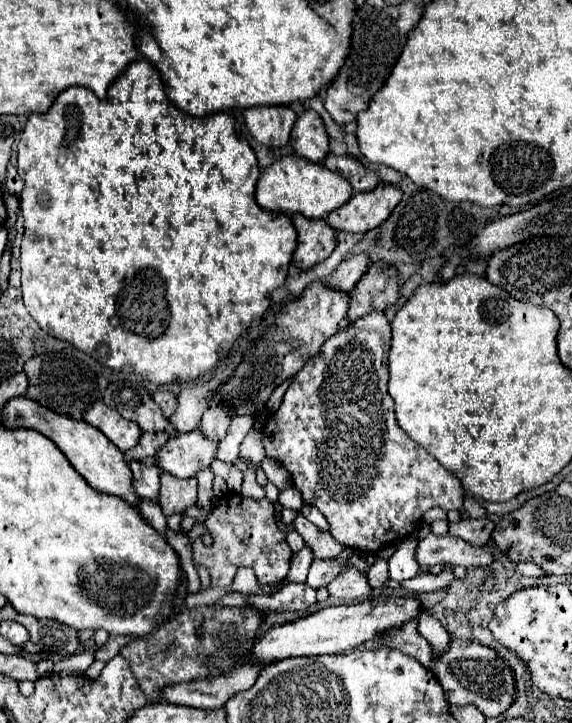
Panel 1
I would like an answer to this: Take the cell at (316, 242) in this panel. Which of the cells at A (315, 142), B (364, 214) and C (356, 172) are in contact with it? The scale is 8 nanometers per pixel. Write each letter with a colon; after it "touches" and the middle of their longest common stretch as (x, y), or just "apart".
A: apart
B: touches (330, 225)
C: apart

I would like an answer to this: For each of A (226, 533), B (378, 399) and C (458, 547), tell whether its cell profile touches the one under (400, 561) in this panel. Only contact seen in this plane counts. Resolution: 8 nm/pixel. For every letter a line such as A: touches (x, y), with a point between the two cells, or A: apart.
A: apart
B: touches (403, 538)
C: touches (414, 553)

